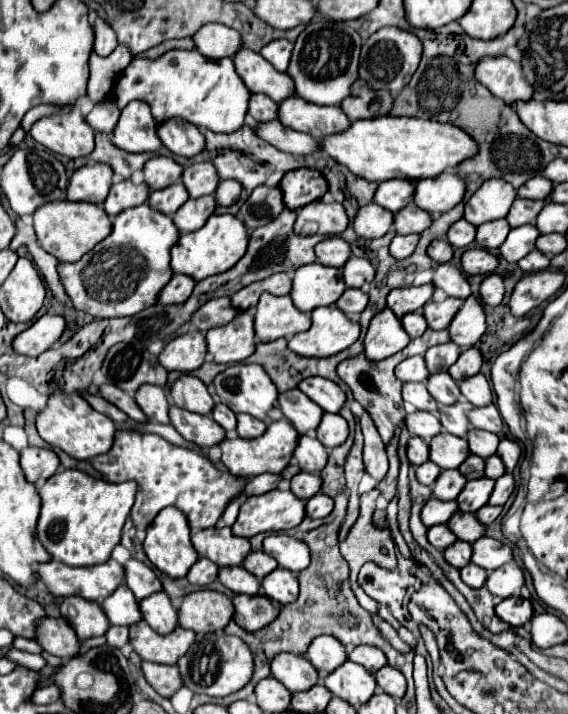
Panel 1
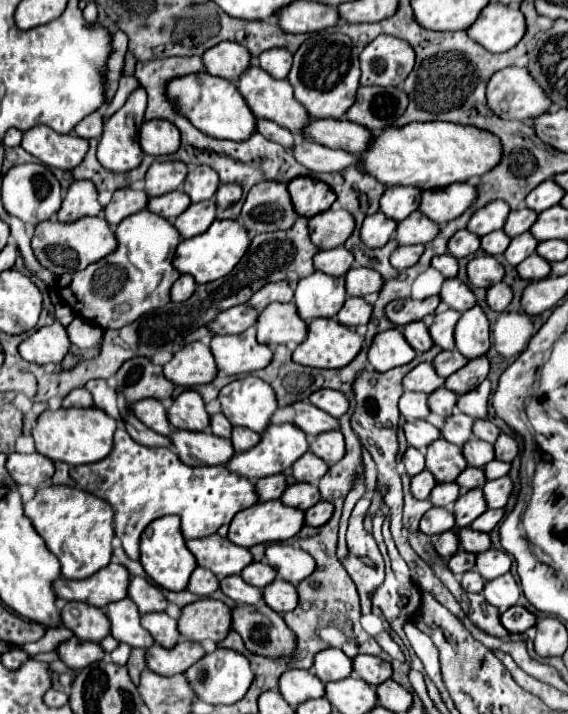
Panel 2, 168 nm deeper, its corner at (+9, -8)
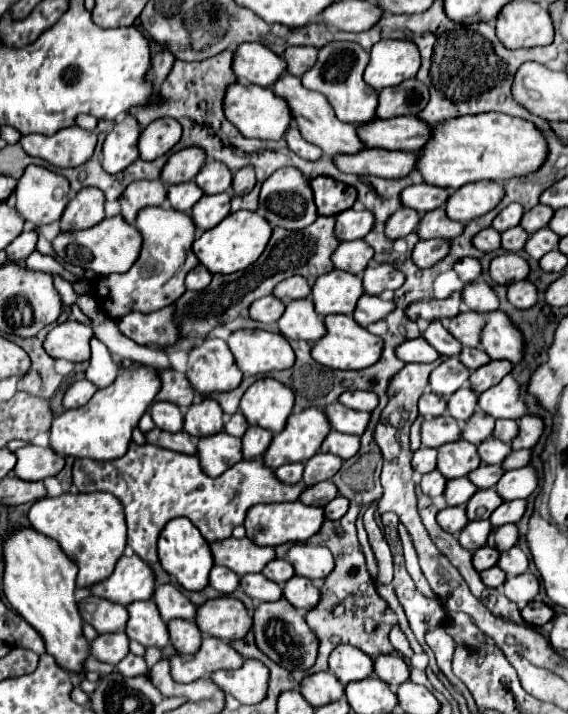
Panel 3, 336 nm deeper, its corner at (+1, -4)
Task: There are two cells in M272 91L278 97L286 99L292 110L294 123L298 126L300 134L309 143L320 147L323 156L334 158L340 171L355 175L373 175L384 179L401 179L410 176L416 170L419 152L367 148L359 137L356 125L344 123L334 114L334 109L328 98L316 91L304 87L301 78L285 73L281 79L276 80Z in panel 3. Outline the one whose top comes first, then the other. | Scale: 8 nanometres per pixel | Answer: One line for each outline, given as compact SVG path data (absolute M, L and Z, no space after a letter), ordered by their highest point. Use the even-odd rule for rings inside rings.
M285 73L281 79L276 80L272 91L278 97L286 99L290 109L292 110L294 123L298 126L300 134L307 139L309 143L320 147L323 156L337 157L338 155L356 155L367 149L365 143L359 137L359 130L356 125L344 123L334 114L334 109L328 98L316 91L312 91L304 87L301 78Z
M367 148L356 155L338 155L333 158L343 173L401 179L417 171L418 155L419 152Z

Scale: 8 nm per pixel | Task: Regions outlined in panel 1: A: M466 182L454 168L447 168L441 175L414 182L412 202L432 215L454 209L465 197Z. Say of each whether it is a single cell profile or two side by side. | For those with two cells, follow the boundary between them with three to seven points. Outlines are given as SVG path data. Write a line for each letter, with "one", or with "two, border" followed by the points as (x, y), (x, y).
A: one

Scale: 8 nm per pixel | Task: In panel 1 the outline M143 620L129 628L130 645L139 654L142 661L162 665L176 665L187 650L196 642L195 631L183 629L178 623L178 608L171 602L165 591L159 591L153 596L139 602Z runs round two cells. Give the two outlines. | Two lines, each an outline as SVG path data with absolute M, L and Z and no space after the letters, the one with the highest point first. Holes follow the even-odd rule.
M159 591L153 596L139 602L143 620L154 631L167 635L176 630L178 623L178 608L171 602L165 591Z
M142 620L129 628L129 639L131 647L142 661L176 665L196 642L196 634L193 630L177 626L172 633L161 635Z

